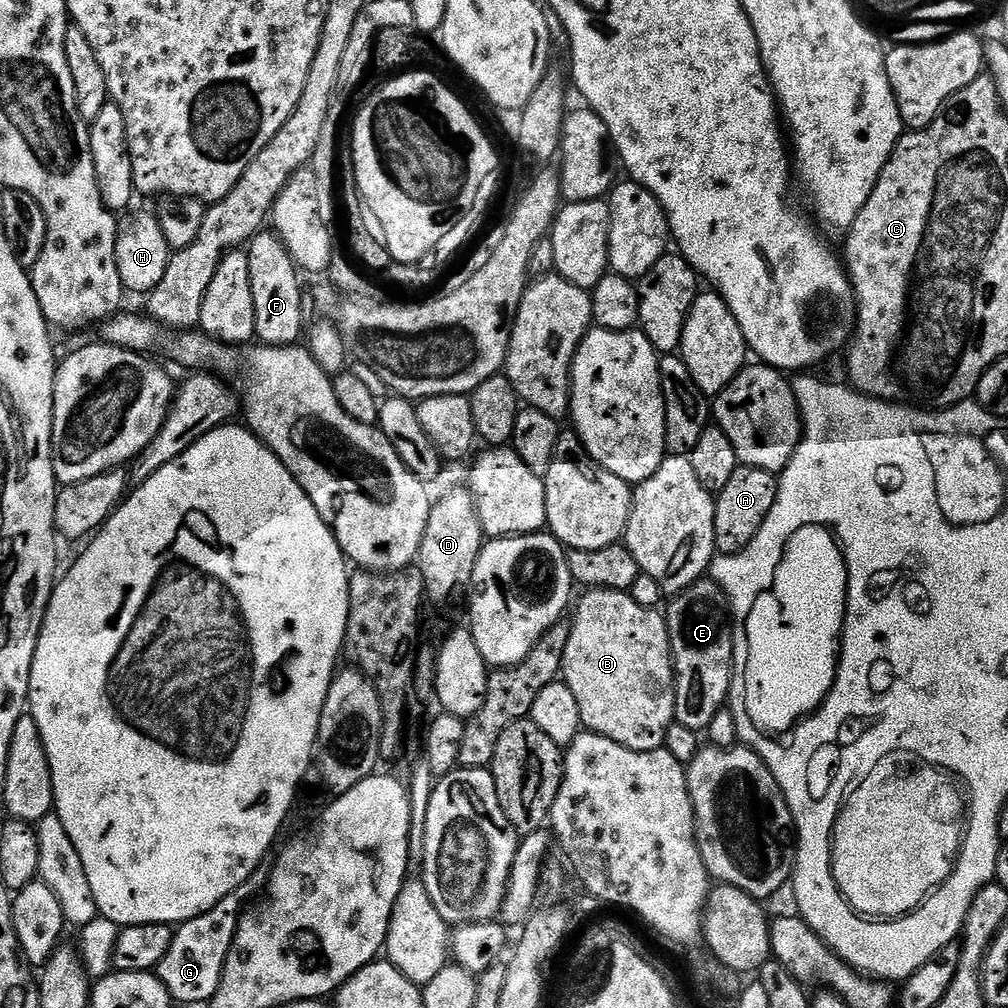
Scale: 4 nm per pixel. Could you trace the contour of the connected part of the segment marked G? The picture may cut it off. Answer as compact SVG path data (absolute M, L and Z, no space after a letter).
M260 870L253 872L248 881L240 885L235 892L219 900L210 910L185 920L173 931L170 950L166 950L162 962L156 964L154 975L160 979L162 986L166 986L177 1005L211 1001L222 982L230 946L234 942L236 927L242 915L240 903L265 887L266 876L262 873Z

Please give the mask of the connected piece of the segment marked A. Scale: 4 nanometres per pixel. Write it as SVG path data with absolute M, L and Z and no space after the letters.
M747 466L734 470L730 482L726 482L726 486L722 486L722 490L715 497L714 538L717 553L732 556L756 537L762 522L766 522L766 514L770 514L778 498L779 489L777 477L766 470Z

